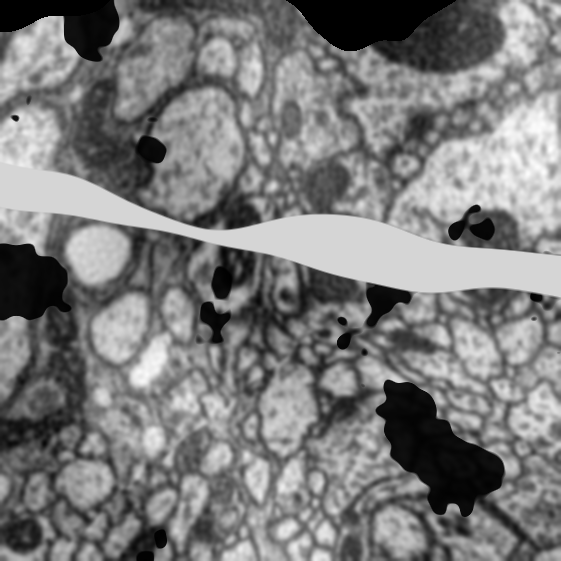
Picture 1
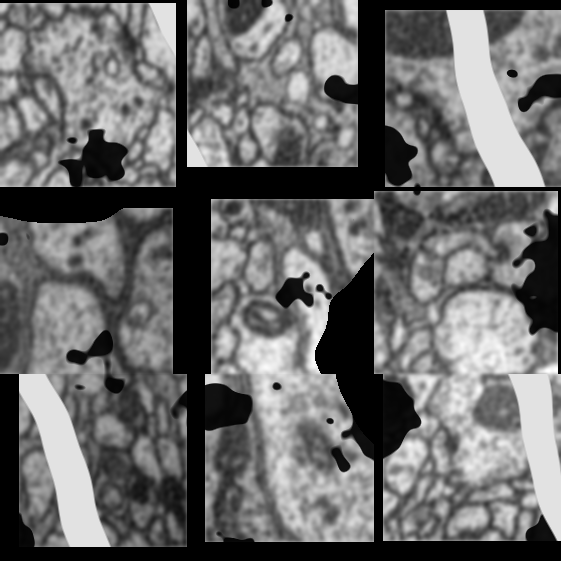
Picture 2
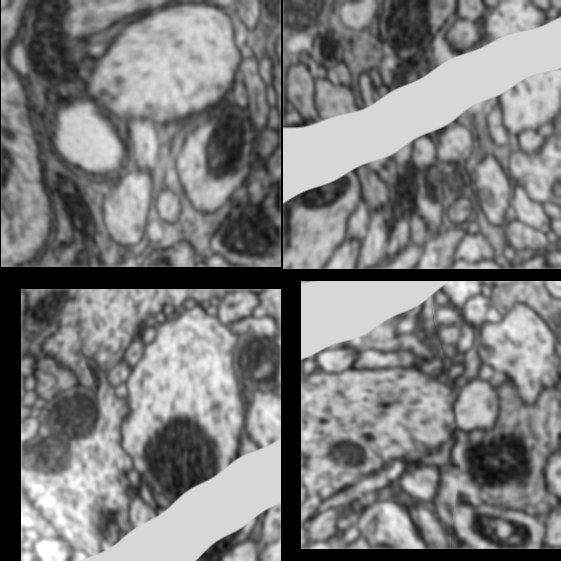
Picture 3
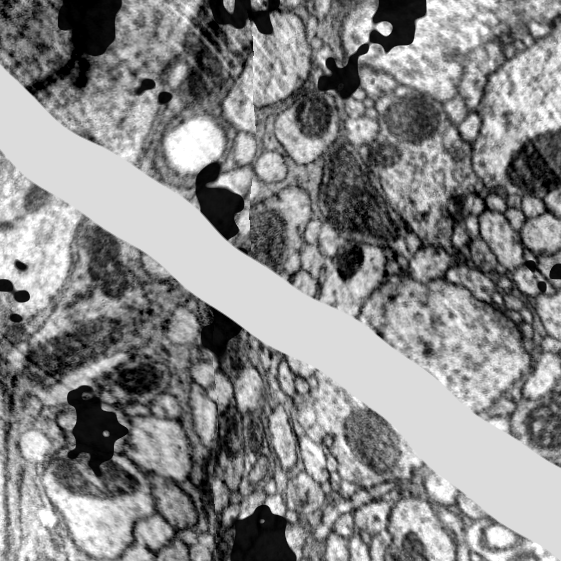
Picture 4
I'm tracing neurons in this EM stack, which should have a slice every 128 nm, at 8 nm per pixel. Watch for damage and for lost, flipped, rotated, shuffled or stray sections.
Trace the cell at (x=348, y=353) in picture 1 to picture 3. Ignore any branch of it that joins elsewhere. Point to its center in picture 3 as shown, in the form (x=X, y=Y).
(x=242, y=239)

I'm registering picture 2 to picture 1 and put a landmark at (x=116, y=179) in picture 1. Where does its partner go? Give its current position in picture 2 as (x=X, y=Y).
(x=553, y=359)

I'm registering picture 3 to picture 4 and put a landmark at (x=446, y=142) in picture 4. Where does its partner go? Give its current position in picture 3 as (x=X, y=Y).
(x=100, y=445)

